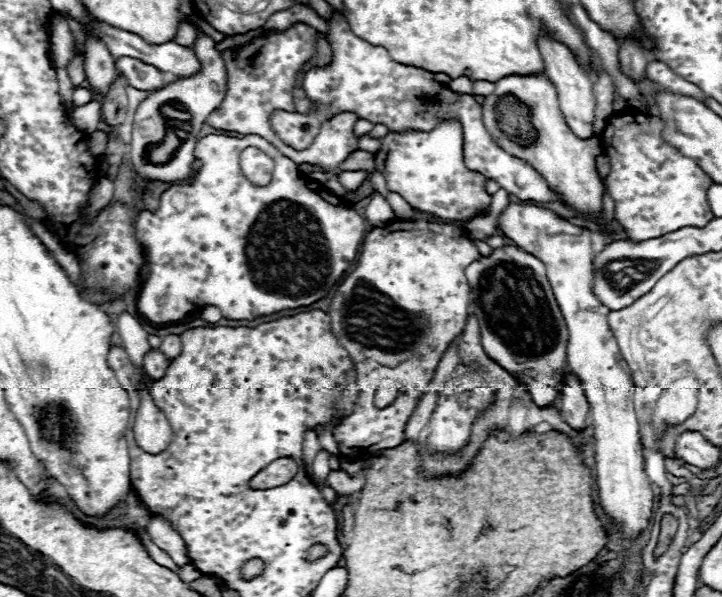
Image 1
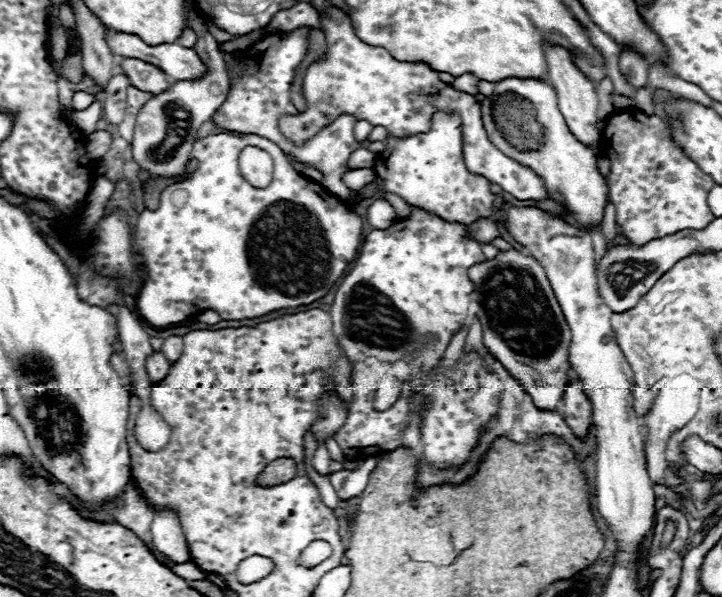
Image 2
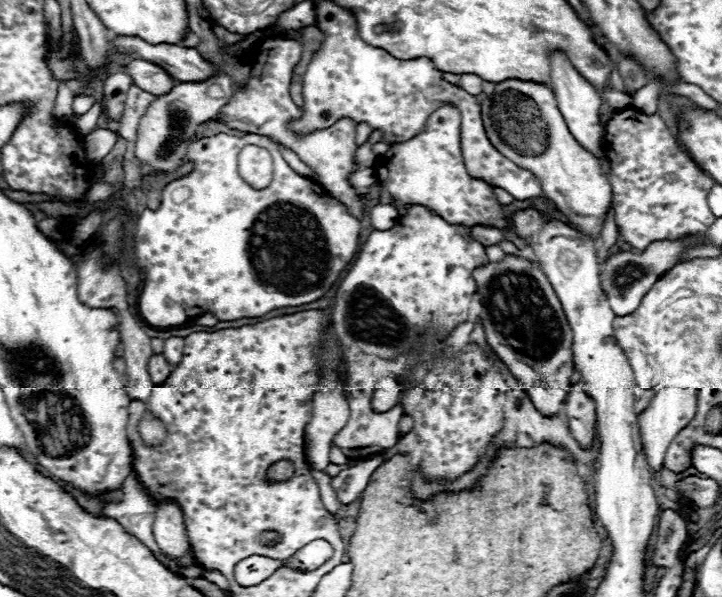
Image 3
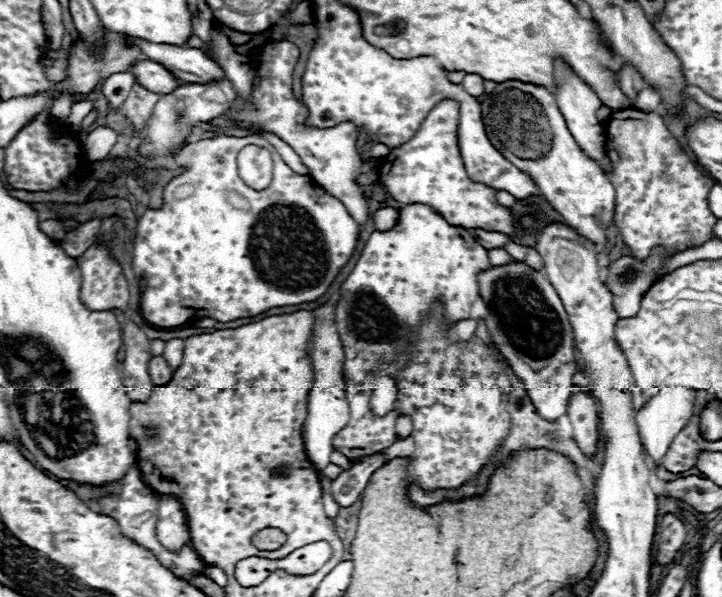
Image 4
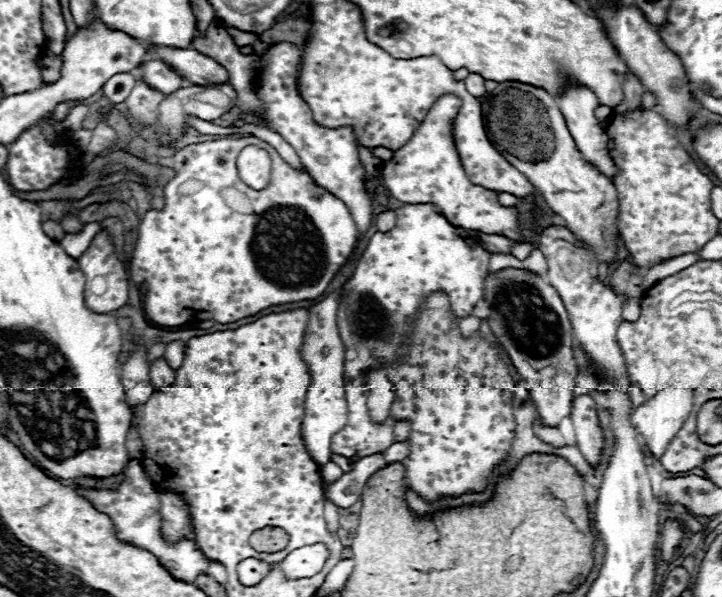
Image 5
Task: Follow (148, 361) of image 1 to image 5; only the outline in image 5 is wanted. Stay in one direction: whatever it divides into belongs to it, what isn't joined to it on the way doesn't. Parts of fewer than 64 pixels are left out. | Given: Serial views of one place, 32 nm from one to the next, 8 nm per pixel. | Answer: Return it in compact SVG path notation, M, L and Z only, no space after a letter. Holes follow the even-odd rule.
M158 358L152 362L150 366L150 382L156 390L168 390L168 386L172 386L172 382L176 380L174 370L166 364L164 358Z

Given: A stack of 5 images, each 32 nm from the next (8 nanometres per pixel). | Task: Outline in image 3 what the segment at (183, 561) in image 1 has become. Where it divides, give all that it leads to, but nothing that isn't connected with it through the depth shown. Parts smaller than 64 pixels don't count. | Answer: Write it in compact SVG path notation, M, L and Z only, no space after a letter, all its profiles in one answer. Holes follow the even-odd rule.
M162 504L152 526L158 548L170 558L182 558L188 552L188 538L182 524L182 514L176 504Z

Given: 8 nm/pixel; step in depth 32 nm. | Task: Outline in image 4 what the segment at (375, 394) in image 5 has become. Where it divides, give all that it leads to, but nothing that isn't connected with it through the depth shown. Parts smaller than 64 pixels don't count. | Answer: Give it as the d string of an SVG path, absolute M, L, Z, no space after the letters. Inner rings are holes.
M376 378L376 384L372 386L370 394L370 406L374 414L386 414L394 408L398 396L398 388L390 378Z

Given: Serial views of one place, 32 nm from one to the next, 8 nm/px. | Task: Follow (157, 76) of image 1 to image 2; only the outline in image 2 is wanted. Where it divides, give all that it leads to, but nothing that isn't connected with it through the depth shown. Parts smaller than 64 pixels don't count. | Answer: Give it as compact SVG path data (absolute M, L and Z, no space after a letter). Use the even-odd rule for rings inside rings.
M122 58L120 66L122 66L122 72L128 76L130 86L138 90L158 94L170 86L166 80L166 74L148 62L140 62L138 58Z

